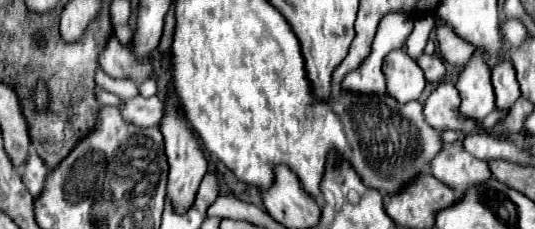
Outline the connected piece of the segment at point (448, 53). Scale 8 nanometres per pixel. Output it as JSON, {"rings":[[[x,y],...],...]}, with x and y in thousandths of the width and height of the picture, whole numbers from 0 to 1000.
{"rings":[[[813,70],[813,79],[817,79],[817,96],[821,96],[817,175],[821,175],[821,218],[824,218],[828,253],[832,253],[839,279],[847,279],[847,288],[865,297],[865,288],[877,271],[880,236],[888,227],[888,201],[877,192],[877,183],[869,183],[869,175],[862,175],[836,105],[828,105],[828,96],[821,87],[821,70]]]}

